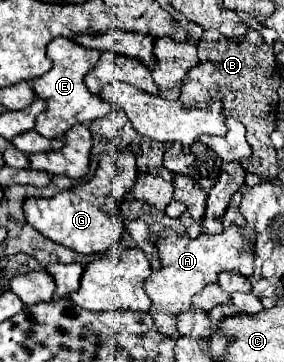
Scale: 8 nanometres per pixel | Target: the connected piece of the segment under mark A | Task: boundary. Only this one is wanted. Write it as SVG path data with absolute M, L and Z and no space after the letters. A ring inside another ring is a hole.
M231 224L221 234L199 234L197 238L191 238L189 234L181 236L171 228L163 228L159 232L159 242L155 244L161 258L161 270L153 272L145 282L145 292L153 302L149 314L153 316L159 332L171 338L179 338L179 332L175 328L177 316L191 304L189 300L193 294L201 292L203 286L215 284L219 280L221 270L235 270L243 276L251 276L255 262L253 244L255 242L245 236L243 228L237 224Z

